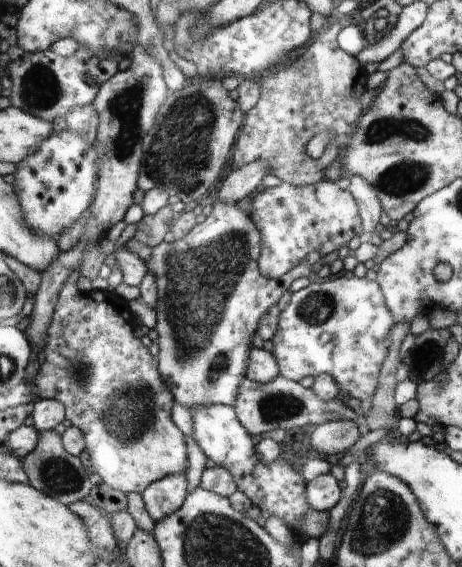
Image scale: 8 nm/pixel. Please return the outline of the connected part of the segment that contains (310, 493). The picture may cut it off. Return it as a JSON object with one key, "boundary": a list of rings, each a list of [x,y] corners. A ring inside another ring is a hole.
{"boundary":[[[331,474],[317,476],[306,483],[306,496],[310,506],[318,512],[329,512],[341,498],[338,481]]]}

